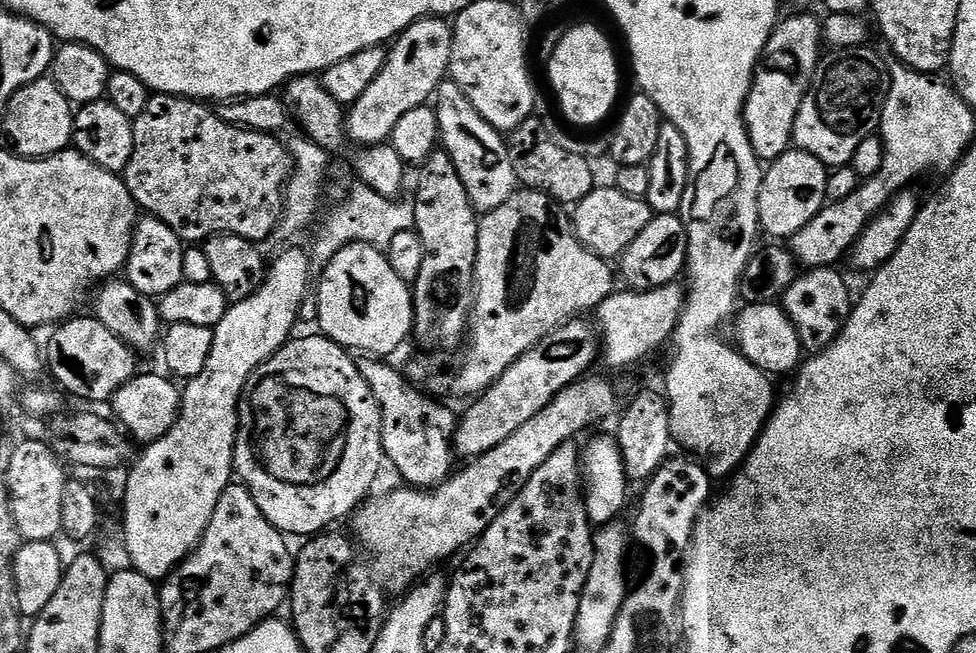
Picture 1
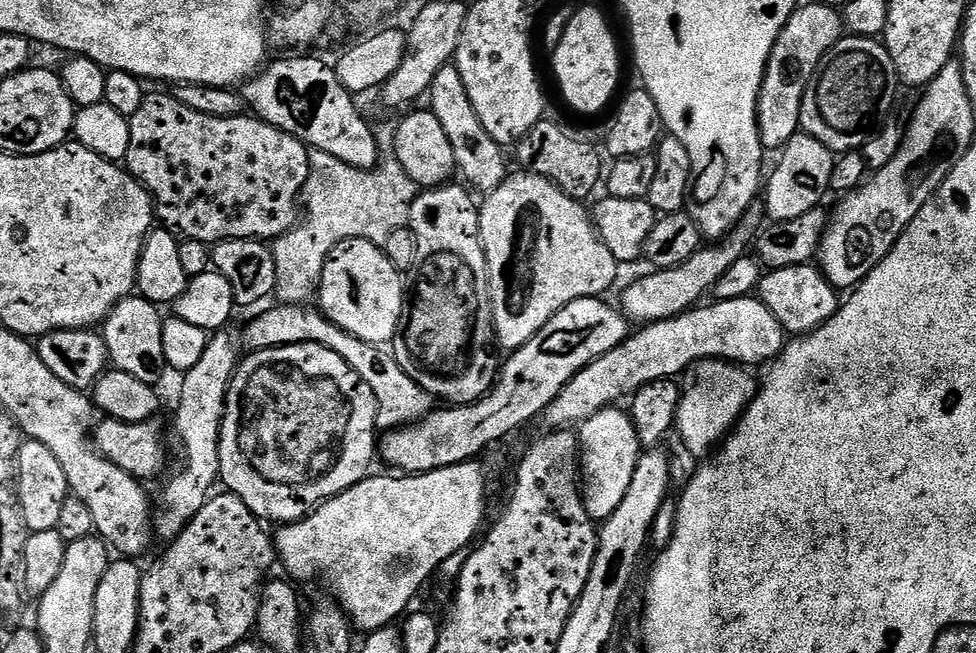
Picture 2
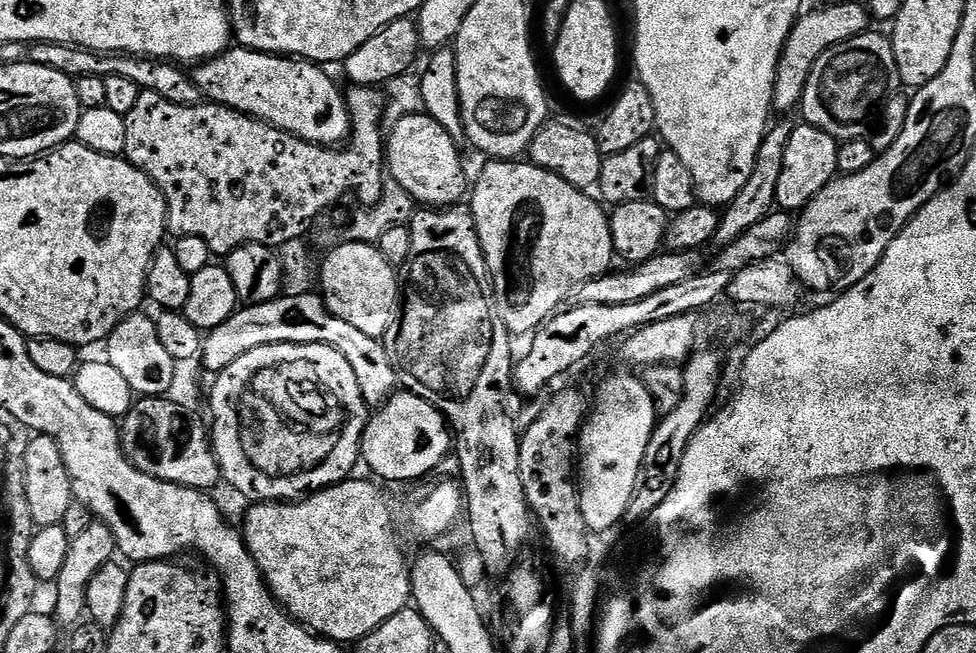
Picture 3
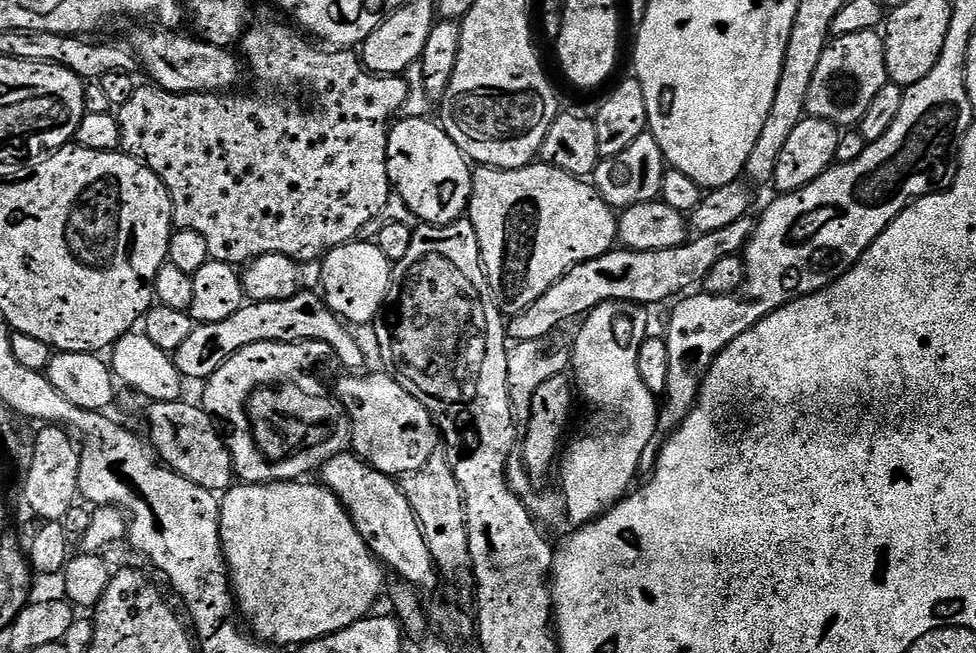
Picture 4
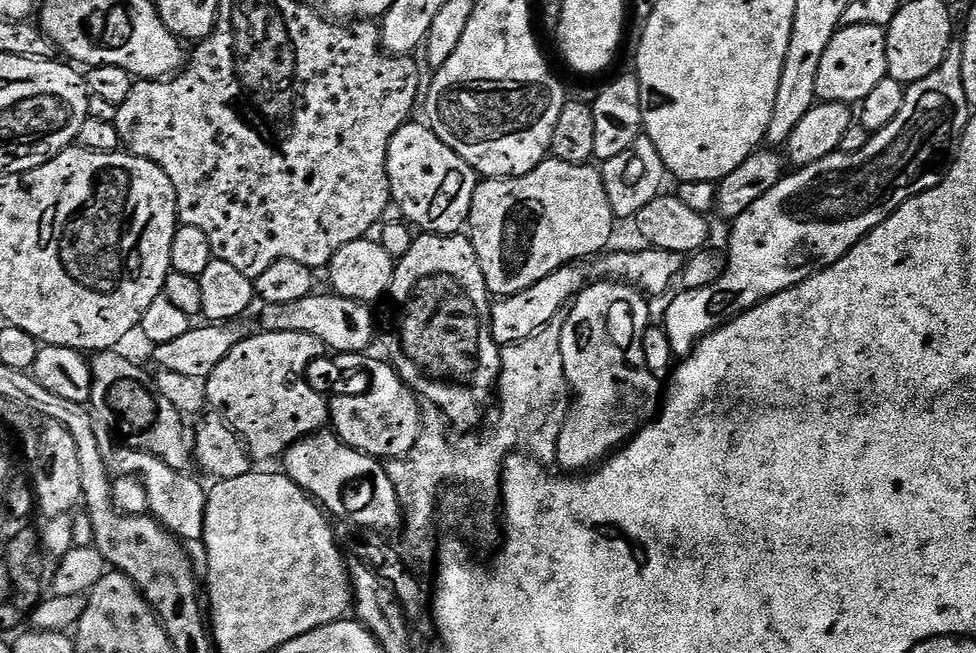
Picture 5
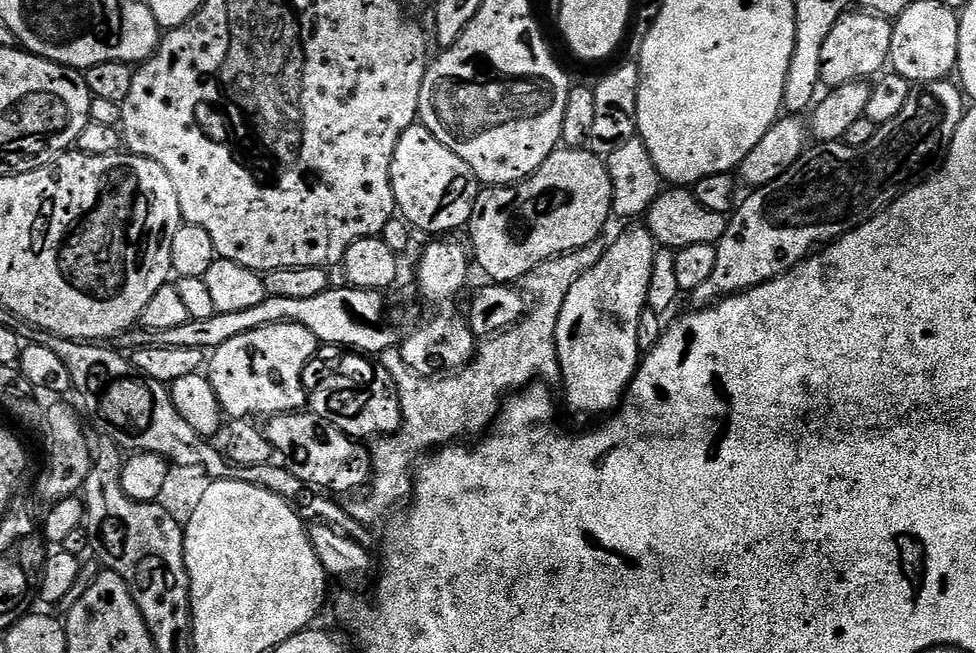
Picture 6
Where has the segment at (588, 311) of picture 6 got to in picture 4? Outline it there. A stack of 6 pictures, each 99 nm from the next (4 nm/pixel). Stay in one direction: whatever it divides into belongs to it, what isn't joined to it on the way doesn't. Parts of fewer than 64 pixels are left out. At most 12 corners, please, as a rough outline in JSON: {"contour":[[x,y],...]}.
{"contour":[[647,311],[583,317],[571,367],[592,413],[559,461],[568,517],[628,495],[661,405]]}

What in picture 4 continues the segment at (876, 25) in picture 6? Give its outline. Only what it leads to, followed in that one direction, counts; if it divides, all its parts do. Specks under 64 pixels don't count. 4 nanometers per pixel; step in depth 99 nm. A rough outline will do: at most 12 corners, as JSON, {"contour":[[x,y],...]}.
{"contour":[[879,31],[825,47],[807,115],[856,126],[889,83]]}

